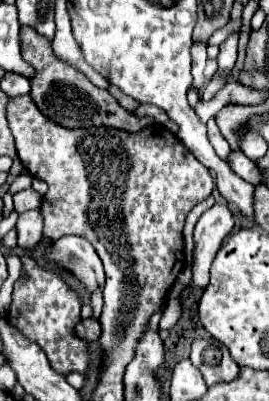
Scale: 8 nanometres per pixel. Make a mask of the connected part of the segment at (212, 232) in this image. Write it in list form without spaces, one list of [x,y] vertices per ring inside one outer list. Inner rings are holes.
[[[227,204],[211,206],[197,222],[193,238],[195,238],[195,254],[193,254],[193,280],[191,286],[205,288],[209,282],[209,268],[217,250],[221,248],[223,238],[231,232],[233,216]]]

